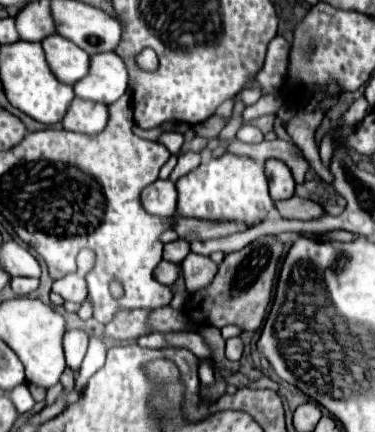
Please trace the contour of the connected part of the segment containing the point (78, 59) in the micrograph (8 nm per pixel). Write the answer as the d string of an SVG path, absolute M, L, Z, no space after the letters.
M52 34L44 38L42 42L46 62L52 68L52 74L64 82L64 84L74 84L76 80L84 78L90 66L90 56L78 48L74 42L66 40L60 34Z

